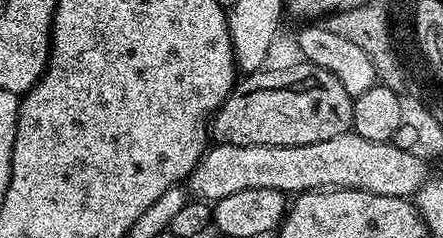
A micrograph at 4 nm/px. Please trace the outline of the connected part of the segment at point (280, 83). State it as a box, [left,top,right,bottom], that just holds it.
[210,60,353,146]

